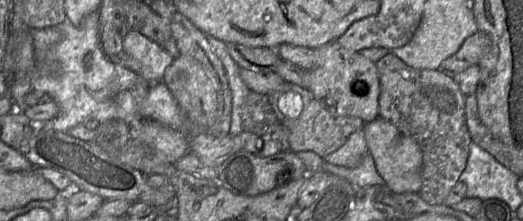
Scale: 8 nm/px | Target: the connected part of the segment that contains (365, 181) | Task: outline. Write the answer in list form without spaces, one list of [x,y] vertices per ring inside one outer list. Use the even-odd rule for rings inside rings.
[[[369,151],[364,155],[360,164],[354,168],[333,165],[324,161],[323,171],[345,178],[358,189],[385,183],[384,179],[377,172]]]

